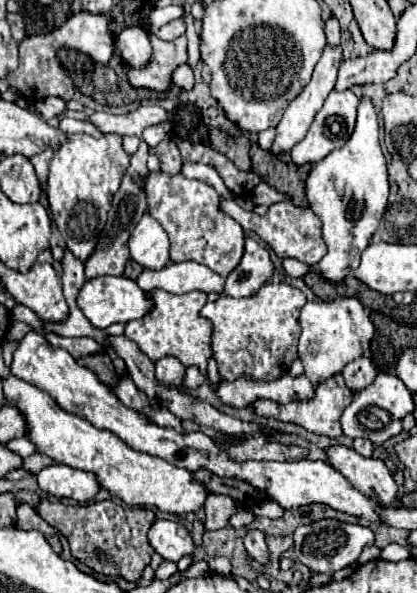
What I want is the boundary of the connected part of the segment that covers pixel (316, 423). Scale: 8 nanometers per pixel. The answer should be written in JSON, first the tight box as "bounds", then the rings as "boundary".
{"bounds":[253,374,353,438],"boundary":[[[335,374],[335,376],[331,376],[327,382],[319,384],[319,386],[315,388],[315,398],[311,398],[311,400],[307,400],[307,402],[289,402],[287,406],[283,406],[283,404],[271,402],[271,400],[255,400],[253,408],[255,408],[255,414],[257,414],[257,416],[291,422],[291,424],[303,426],[305,430],[309,430],[309,432],[313,432],[313,434],[319,434],[319,436],[339,438],[339,436],[343,434],[343,432],[341,432],[339,418],[341,418],[343,410],[347,408],[347,404],[351,402],[351,398],[353,398],[353,394],[351,394],[351,390],[347,390],[347,386],[345,386],[345,382],[343,382],[343,376],[341,376],[341,374]]]}

